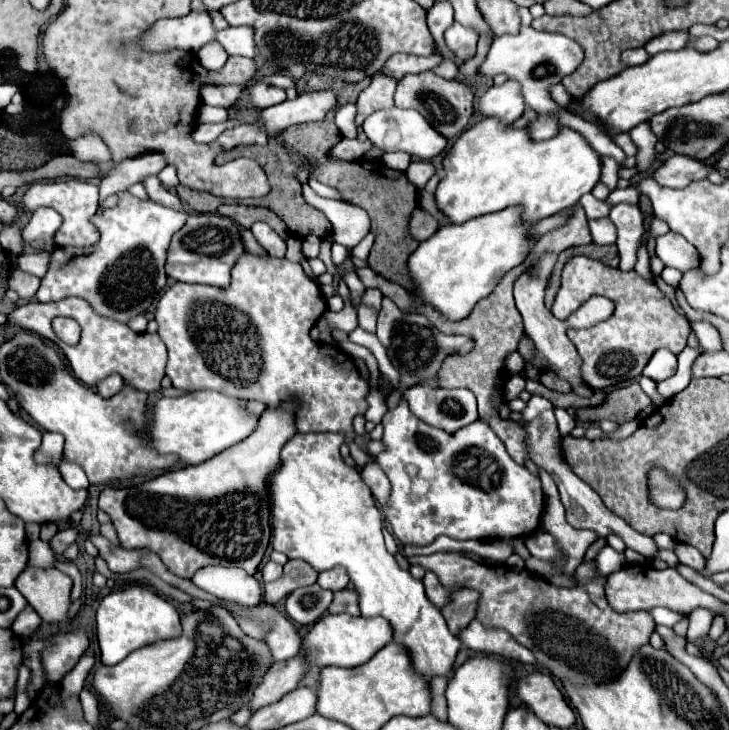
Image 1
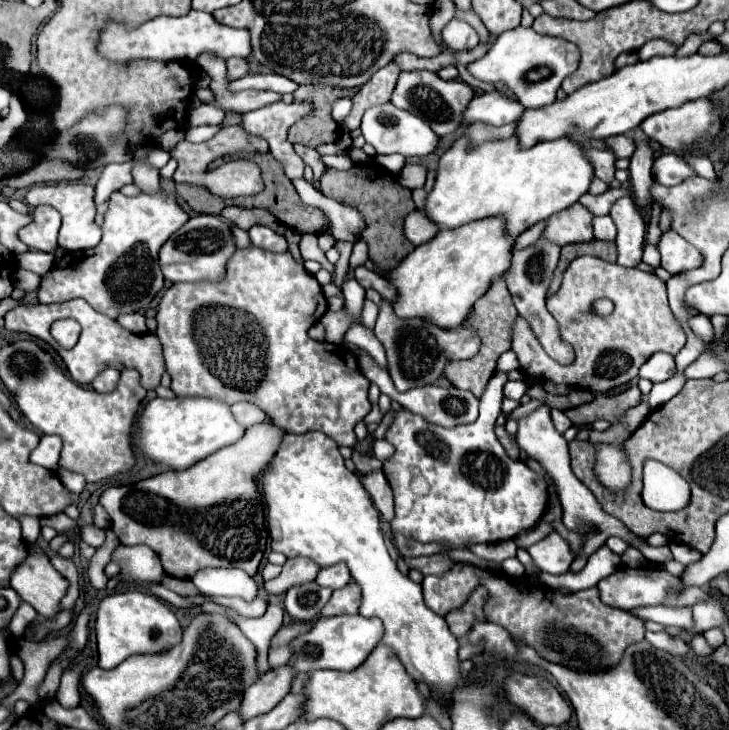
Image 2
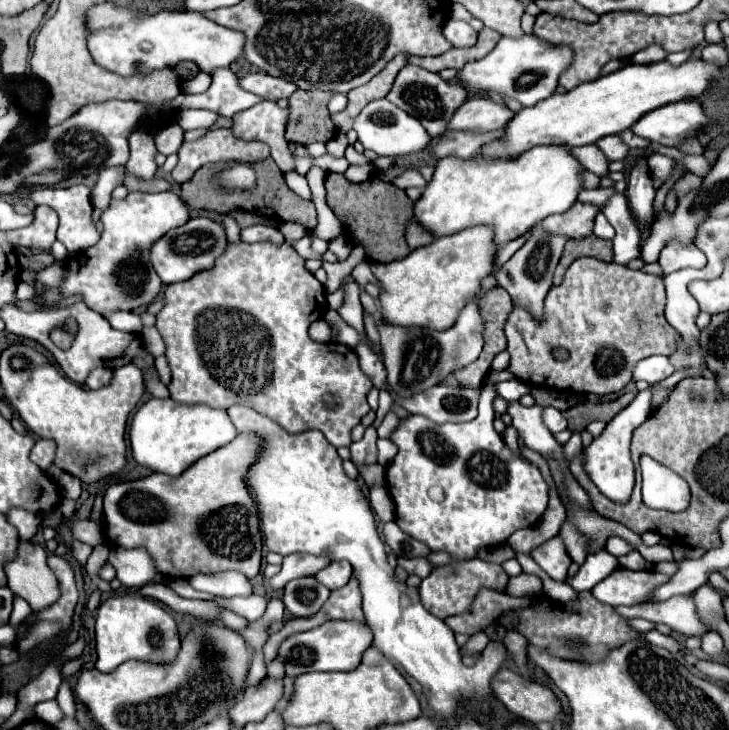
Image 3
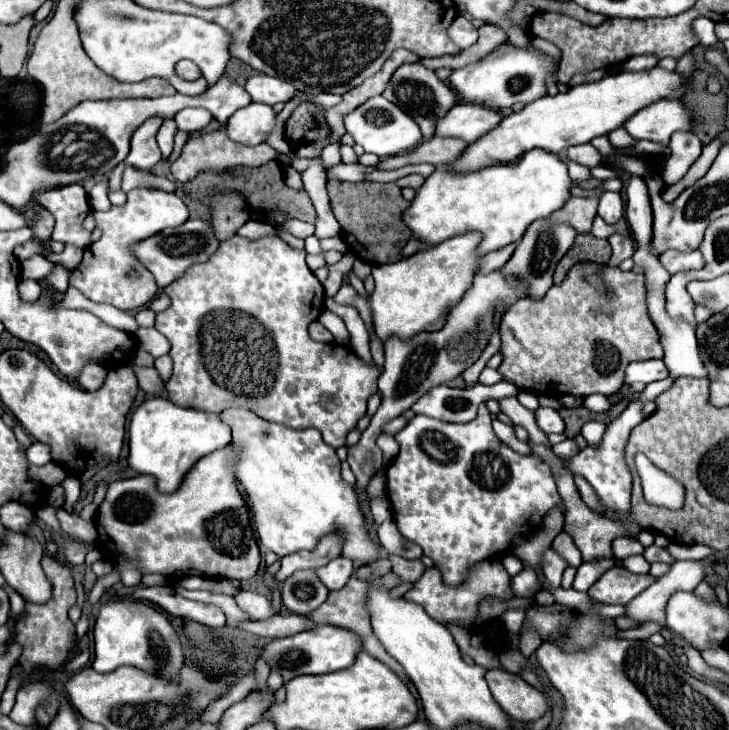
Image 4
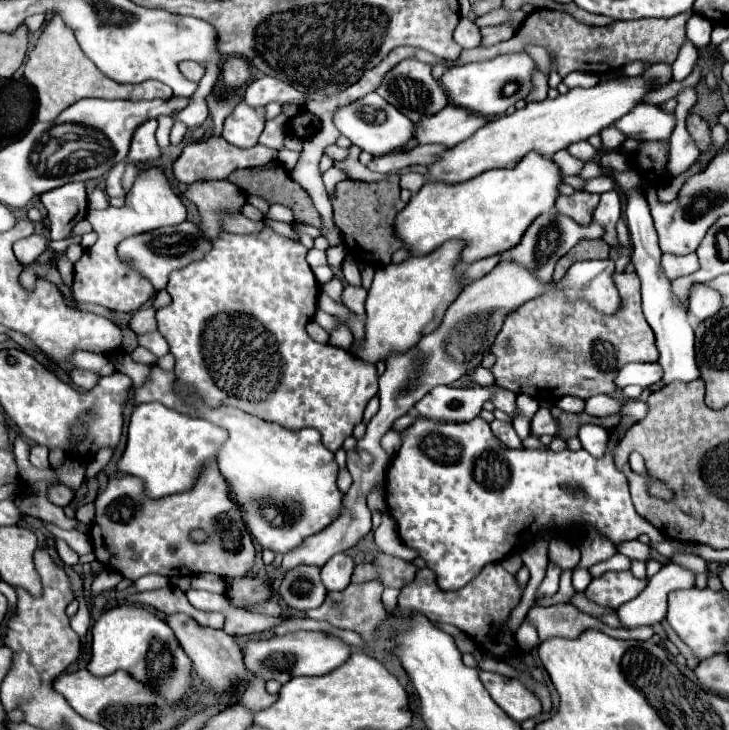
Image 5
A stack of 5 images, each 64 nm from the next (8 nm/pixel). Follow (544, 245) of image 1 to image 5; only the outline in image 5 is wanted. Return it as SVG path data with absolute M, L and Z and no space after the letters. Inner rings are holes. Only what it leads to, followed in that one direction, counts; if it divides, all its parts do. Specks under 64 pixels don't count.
M574 192L572 196L560 196L556 200L556 210L564 216L570 216L580 226L588 226L592 222L592 212L598 206L600 194L590 192Z

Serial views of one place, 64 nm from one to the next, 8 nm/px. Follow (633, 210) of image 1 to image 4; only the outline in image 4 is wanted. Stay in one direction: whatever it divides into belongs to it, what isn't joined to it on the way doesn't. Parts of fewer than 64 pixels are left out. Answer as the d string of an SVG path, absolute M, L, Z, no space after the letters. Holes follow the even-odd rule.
M604 192L600 198L598 214L606 220L606 224L616 224L618 220L624 218L624 202L618 192ZM614 234L608 238L610 244L612 244L612 257L605 266L618 266L622 260L630 258L634 254L634 240L632 236L620 236L620 234Z

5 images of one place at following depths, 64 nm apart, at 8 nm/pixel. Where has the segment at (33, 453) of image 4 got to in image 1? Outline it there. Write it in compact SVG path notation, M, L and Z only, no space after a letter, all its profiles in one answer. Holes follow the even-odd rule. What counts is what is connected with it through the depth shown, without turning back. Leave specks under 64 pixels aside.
M44 432L42 448L36 452L36 460L38 462L60 462L62 446L64 446L64 436L62 434Z

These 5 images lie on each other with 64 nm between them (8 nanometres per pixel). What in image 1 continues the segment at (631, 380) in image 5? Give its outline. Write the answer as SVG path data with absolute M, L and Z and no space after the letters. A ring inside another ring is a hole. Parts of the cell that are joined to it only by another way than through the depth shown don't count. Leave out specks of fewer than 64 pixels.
M660 348L652 358L650 358L650 362L646 364L646 368L644 368L644 376L648 376L648 378L652 378L652 380L656 380L656 382L662 382L662 380L666 380L666 378L670 378L674 372L676 372L676 354L672 354L672 352L668 352L666 348Z

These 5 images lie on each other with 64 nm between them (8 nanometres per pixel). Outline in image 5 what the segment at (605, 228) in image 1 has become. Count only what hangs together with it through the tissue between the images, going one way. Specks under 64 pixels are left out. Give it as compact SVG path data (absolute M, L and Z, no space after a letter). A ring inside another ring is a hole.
M556 210L544 214L544 216L538 216L530 228L524 232L522 240L518 246L514 246L508 254L510 254L510 260L522 264L524 268L528 268L528 272L532 272L542 284L550 284L552 282L552 272L554 272L554 264L570 250L574 248L582 238L602 238L604 234L604 228L596 222L596 224L590 224L588 228L586 226L580 226L576 224L574 220L570 220L568 216L562 216L558 214Z

